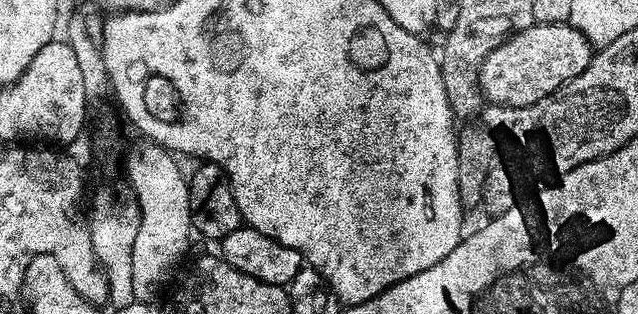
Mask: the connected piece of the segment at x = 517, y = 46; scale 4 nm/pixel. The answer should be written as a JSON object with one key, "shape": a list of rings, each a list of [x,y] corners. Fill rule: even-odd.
{"shape":[[[549,23],[548,25],[530,25],[525,31],[515,33],[497,51],[489,51],[489,59],[481,63],[481,75],[479,76],[479,86],[484,98],[495,105],[500,105],[503,109],[518,111],[553,95],[565,83],[577,79],[585,67],[589,67],[593,56],[593,46],[585,35],[570,24]]]}

